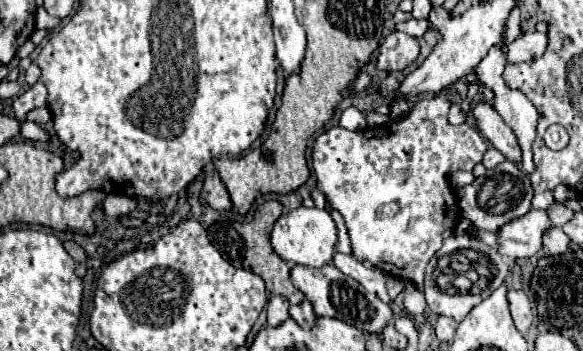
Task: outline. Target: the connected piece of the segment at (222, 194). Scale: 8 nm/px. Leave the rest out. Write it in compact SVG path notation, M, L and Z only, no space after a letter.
M210 172L206 174L204 178L204 188L202 188L202 198L208 202L210 208L222 212L222 210L230 210L232 208L232 202L230 202L230 196L222 184L222 180L218 178L218 172Z

